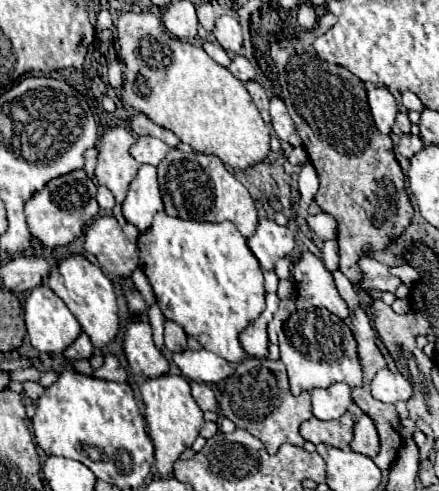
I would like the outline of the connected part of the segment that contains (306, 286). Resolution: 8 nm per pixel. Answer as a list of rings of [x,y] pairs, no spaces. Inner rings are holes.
[[[310,251],[298,255],[298,263],[292,265],[292,277],[296,283],[296,307],[312,309],[322,307],[338,317],[348,317],[348,307],[336,291],[334,277],[326,269],[324,261]]]

